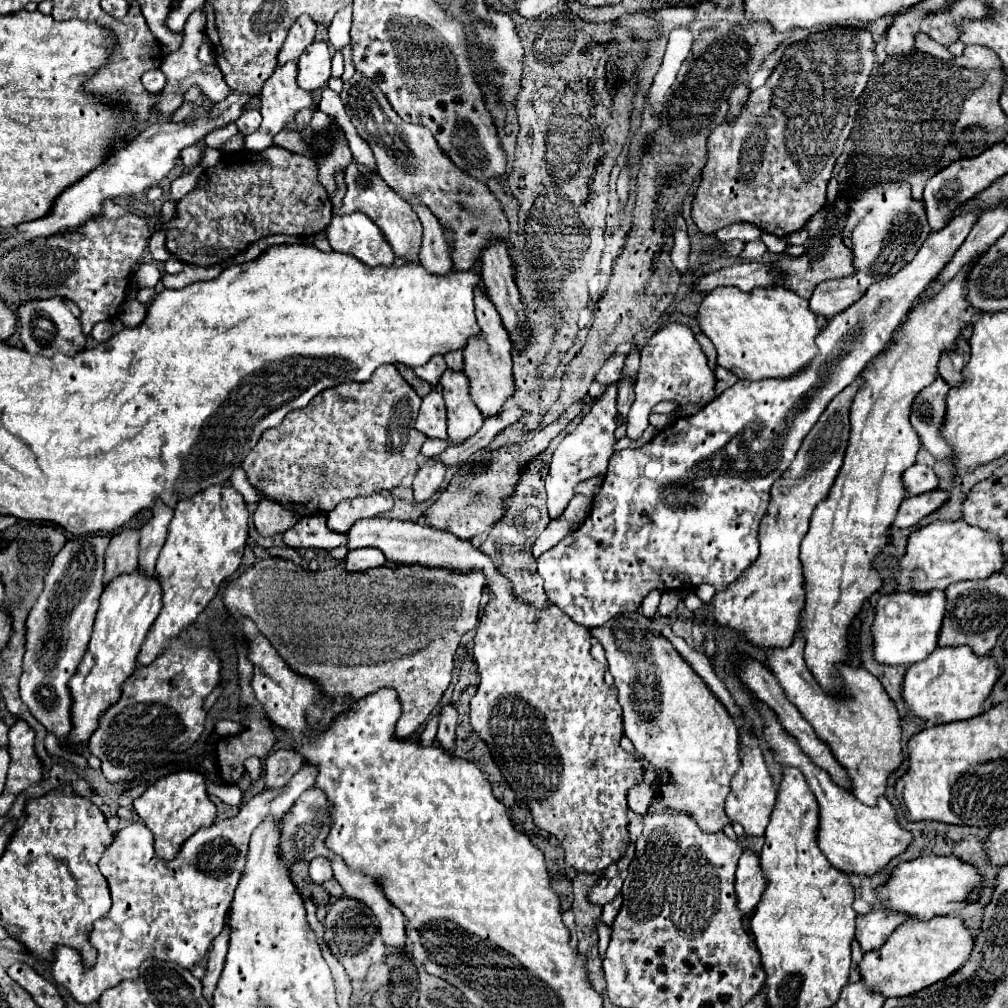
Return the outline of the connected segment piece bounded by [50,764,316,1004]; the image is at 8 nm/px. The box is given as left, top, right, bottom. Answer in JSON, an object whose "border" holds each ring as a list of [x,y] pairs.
{"border":[[[304,764],[284,788],[264,790],[244,802],[234,818],[200,828],[182,844],[174,860],[162,860],[154,854],[152,832],[140,822],[132,822],[116,832],[112,844],[98,862],[112,894],[112,910],[90,934],[98,960],[92,966],[84,966],[78,950],[56,946],[50,962],[54,982],[70,992],[76,1002],[92,1004],[106,988],[122,980],[136,980],[144,960],[170,960],[182,968],[198,964],[224,926],[224,916],[242,876],[248,840],[254,828],[262,824],[266,816],[284,816],[298,796],[314,784],[314,778],[316,768]]]}

